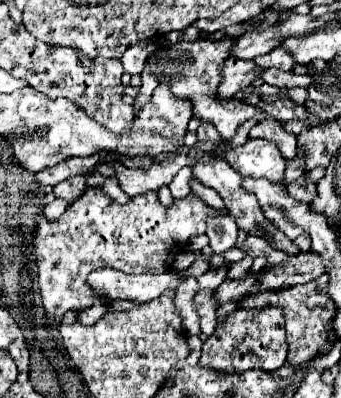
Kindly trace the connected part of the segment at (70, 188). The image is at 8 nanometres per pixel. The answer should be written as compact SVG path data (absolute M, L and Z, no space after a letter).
M76 175L76 177L70 177L70 179L54 185L54 195L66 199L68 203L76 201L76 199L86 191L86 181L88 181L88 177L90 177L90 175Z

